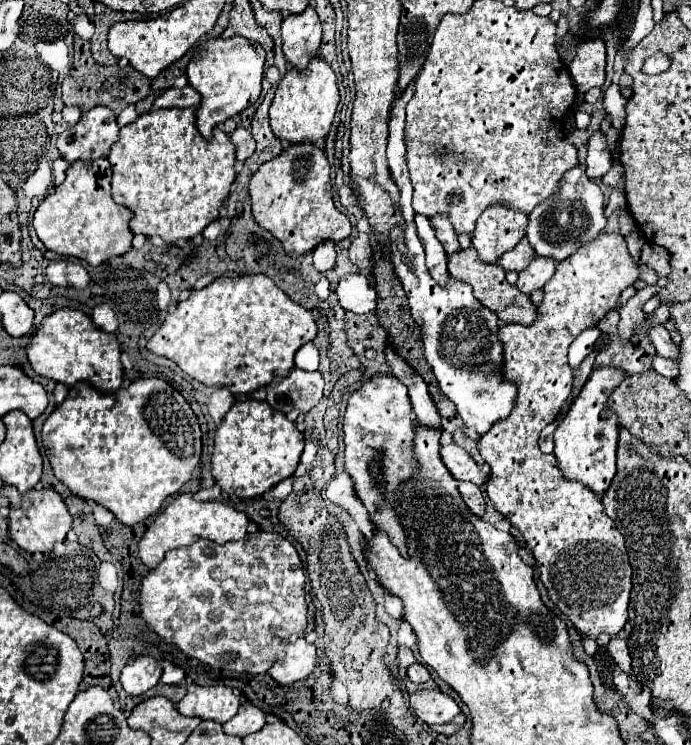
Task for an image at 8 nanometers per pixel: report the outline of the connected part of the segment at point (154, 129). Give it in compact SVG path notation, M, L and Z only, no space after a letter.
M187 107L187 109L153 109L151 113L141 115L135 123L131 123L131 125L127 125L127 127L121 129L119 141L111 147L109 161L111 161L111 165L113 165L113 183L111 183L111 185L113 185L113 199L115 199L119 205L131 209L133 215L135 215L135 217L131 219L131 223L129 223L131 231L133 231L133 233L141 233L141 235L145 235L145 237L159 235L165 243L175 243L175 241L179 241L179 239L193 239L193 237L195 237L197 233L201 233L211 221L215 221L215 219L219 217L219 207L221 207L223 201L229 197L231 185L233 185L233 181L235 181L235 169L233 169L233 165L235 165L235 145L233 145L233 143L229 141L229 137L227 137L221 129L217 129L217 127L213 129L211 141L205 141L205 139L201 137L201 133L197 131L195 109L191 109L191 107Z

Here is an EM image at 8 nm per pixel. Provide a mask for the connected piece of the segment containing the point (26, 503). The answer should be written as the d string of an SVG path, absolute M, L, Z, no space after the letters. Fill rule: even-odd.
M3 485L3 495L11 499L9 505L9 535L23 551L27 553L45 553L55 547L55 543L63 541L67 531L71 529L71 515L57 491L51 489L31 489L27 493L19 493L11 485Z

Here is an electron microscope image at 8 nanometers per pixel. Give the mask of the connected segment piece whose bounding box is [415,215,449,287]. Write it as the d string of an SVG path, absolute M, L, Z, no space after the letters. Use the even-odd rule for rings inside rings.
M415 215L415 225L417 225L417 235L421 239L421 243L425 245L425 255L427 255L427 267L431 277L443 287L449 281L449 273L447 273L447 253L443 249L443 245L439 243L439 239L435 237L435 231L431 231L429 225L429 217L423 215Z

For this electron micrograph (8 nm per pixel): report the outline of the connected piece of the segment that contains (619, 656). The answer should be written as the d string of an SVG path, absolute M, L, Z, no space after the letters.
M613 637L611 643L607 645L607 653L613 657L613 661L619 665L621 671L625 673L631 671L631 657L627 649L627 641L623 637Z

